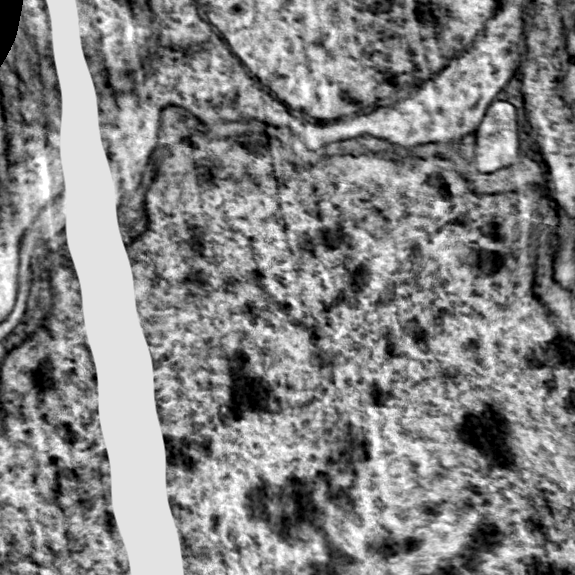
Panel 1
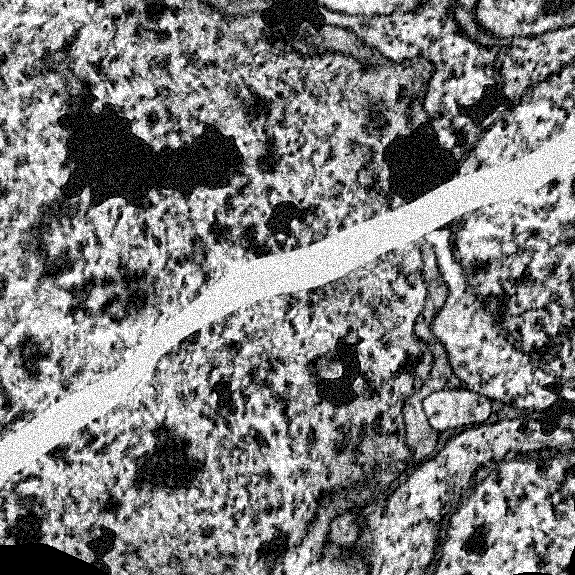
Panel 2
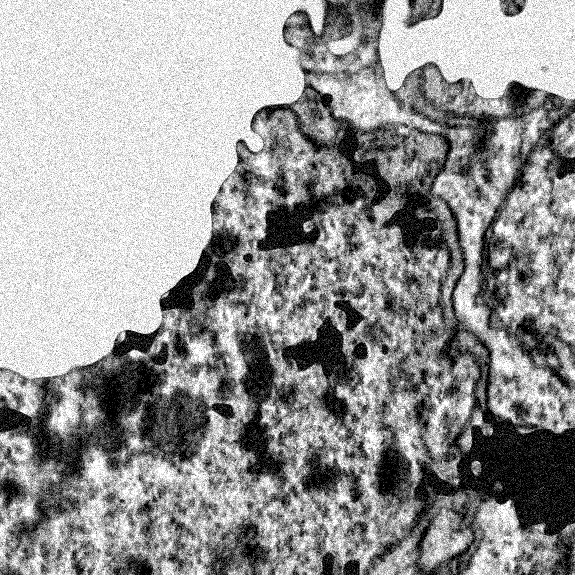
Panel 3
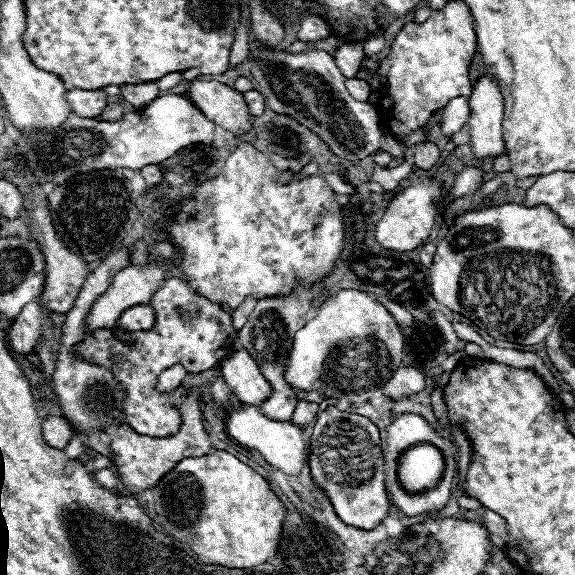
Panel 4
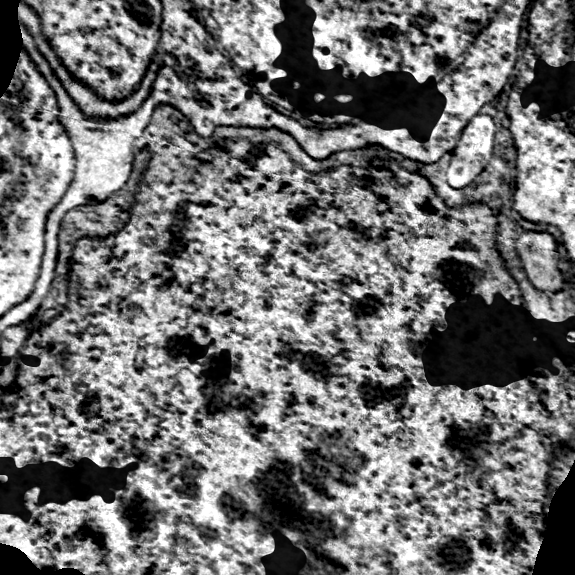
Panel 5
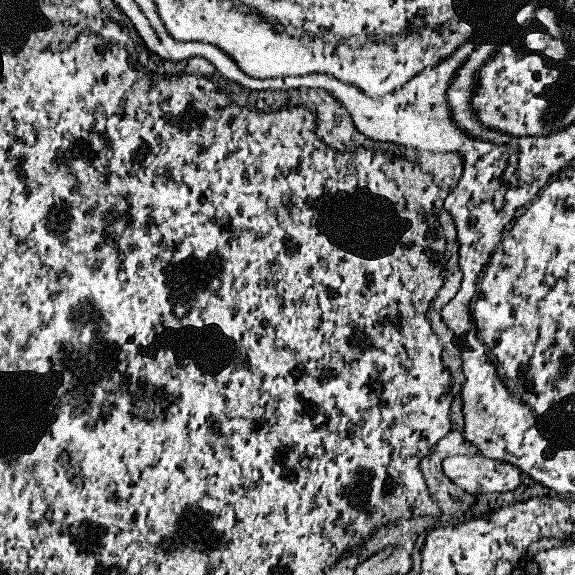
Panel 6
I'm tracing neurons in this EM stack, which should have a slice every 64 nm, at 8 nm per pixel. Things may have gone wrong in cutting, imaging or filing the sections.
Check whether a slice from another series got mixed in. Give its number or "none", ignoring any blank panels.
4

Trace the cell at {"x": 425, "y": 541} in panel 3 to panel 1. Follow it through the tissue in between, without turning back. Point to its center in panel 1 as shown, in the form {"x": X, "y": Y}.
{"x": 571, "y": 269}

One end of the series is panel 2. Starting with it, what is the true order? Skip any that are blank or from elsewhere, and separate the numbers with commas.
2, 1, 6, 5, 3

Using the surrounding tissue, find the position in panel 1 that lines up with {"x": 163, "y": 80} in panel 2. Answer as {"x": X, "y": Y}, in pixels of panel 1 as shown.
{"x": 166, "y": 368}

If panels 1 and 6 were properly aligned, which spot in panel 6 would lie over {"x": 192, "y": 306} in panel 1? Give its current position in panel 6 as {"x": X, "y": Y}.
{"x": 264, "y": 206}

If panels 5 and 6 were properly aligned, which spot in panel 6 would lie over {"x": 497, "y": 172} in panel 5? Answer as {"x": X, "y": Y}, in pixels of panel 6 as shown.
{"x": 466, "y": 501}

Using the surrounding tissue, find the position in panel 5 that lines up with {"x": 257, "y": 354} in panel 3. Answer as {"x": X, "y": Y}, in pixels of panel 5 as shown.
{"x": 294, "y": 358}

